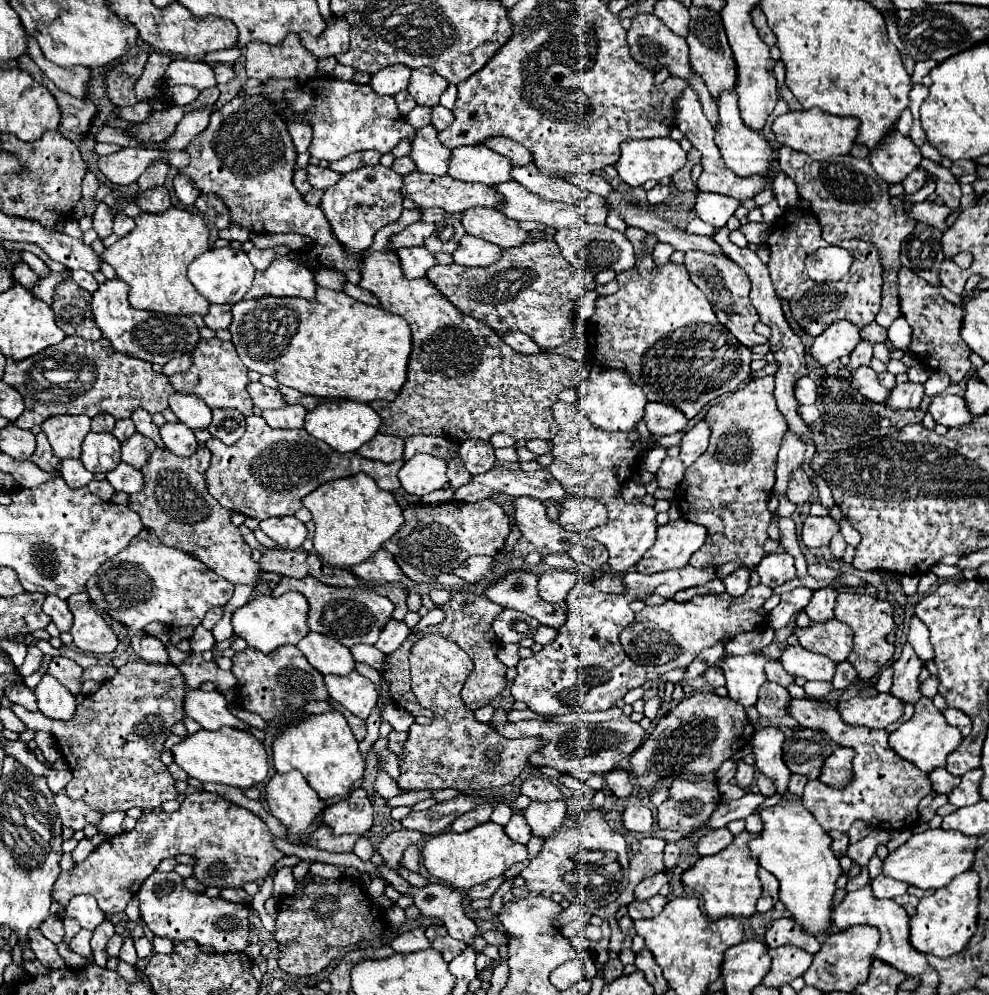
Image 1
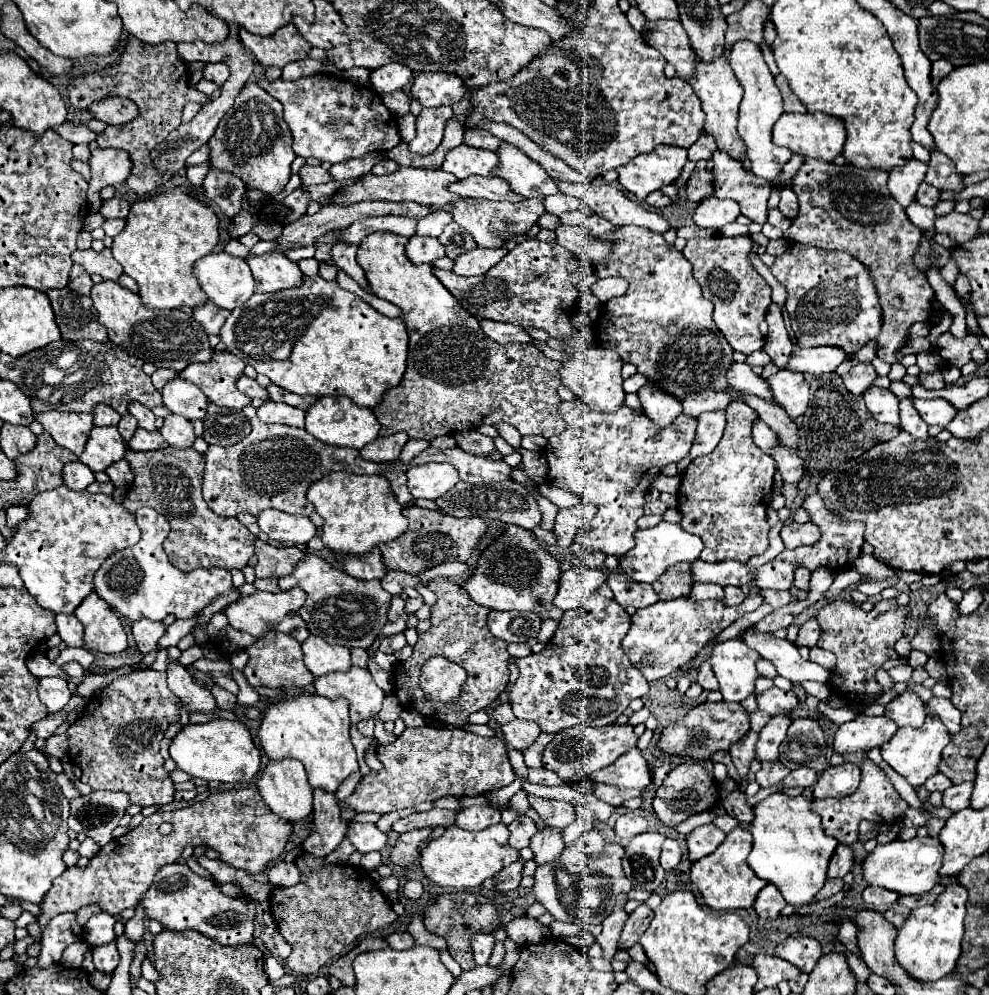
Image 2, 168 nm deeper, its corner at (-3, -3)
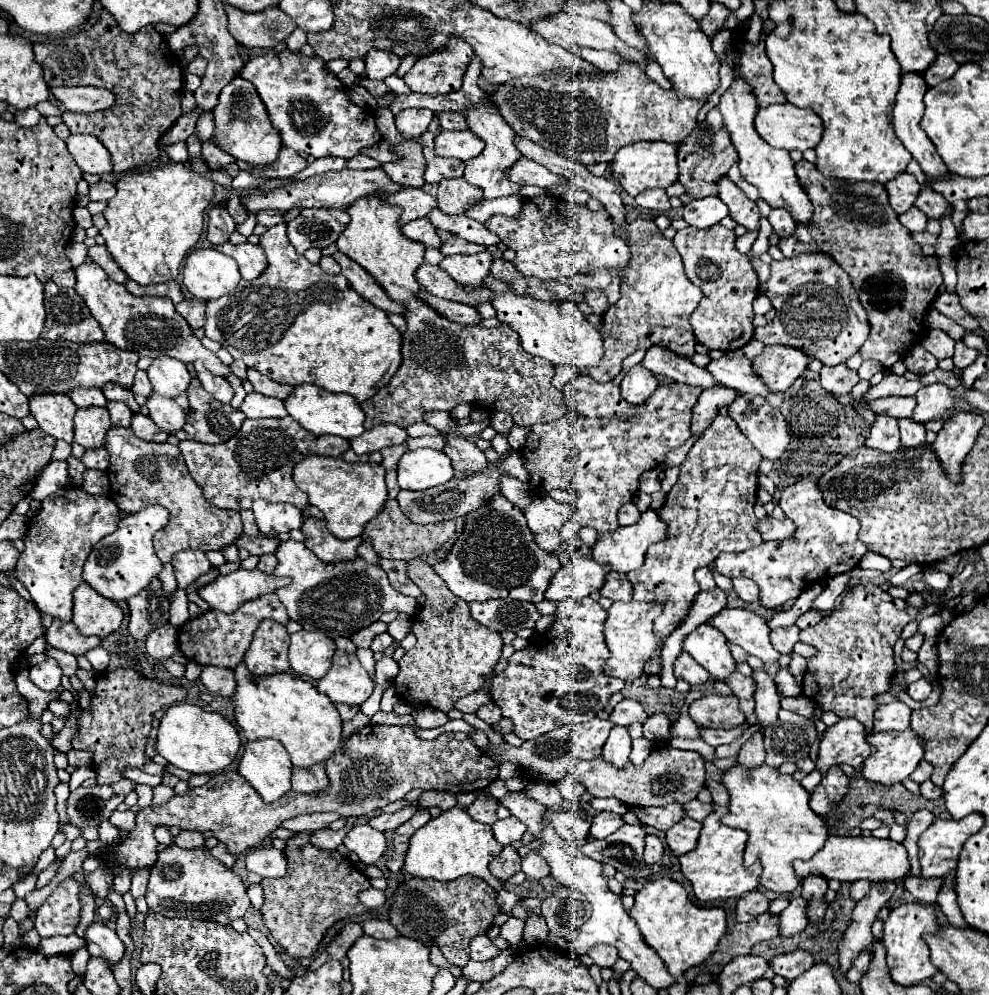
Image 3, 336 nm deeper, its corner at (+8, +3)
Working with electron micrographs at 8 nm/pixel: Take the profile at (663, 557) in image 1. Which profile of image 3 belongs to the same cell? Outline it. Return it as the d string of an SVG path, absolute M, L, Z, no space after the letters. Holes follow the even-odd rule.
M646 510L632 526L620 526L616 532L602 534L590 546L594 560L610 564L612 570L626 574L644 562L646 548L666 538L666 526L654 510Z

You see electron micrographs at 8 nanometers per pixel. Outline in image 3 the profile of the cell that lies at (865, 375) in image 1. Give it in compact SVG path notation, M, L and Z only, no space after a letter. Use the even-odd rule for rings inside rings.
M876 416L876 424L870 430L870 436L864 442L866 448L874 448L880 452L896 452L900 450L900 432L898 432L898 422L894 418L884 418Z

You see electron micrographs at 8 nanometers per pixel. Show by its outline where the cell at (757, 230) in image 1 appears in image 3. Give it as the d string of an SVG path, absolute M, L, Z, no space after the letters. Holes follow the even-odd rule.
M746 232L744 236L740 236L740 238L736 240L736 248L738 248L744 256L748 256L748 254L752 252L754 240L756 240L756 232Z

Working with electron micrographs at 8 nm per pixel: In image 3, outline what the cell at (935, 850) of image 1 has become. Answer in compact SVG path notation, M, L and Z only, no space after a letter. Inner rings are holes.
M828 836L824 846L810 860L794 860L794 872L800 880L816 874L826 880L838 882L856 882L860 878L866 880L898 880L908 876L910 862L908 852L902 842L894 842L890 838L878 840L872 836Z

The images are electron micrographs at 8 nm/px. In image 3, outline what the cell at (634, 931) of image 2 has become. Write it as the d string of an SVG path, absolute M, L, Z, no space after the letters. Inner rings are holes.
M600 944L600 946L594 946L592 950L588 950L588 956L594 960L596 966L600 966L600 968L612 968L614 962L618 960L618 950L612 948L612 946Z

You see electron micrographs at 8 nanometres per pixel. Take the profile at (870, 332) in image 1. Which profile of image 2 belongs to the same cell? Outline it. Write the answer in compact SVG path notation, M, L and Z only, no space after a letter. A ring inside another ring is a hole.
M873 340L873 342L867 342L865 346L861 346L855 354L853 354L857 360L861 360L861 362L871 362L875 356L877 356L877 342Z

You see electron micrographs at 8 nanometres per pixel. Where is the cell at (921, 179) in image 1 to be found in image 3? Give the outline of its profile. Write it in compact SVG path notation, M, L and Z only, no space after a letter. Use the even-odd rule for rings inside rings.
M922 186L922 192L916 200L916 208L922 210L928 220L942 220L944 216L950 216L952 214L952 204L948 200L944 200L942 194Z

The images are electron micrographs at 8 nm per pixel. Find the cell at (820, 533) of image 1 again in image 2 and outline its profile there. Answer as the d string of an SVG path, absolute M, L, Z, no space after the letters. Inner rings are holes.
M791 522L791 524L783 526L783 530L781 530L781 538L783 538L785 548L811 546L819 540L819 536L821 536L821 530L813 522L805 522L805 524Z

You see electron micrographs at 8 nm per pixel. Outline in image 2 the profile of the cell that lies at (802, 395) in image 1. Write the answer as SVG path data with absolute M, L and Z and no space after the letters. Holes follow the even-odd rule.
M779 370L769 380L775 400L787 410L791 418L801 416L809 406L809 384L801 372Z

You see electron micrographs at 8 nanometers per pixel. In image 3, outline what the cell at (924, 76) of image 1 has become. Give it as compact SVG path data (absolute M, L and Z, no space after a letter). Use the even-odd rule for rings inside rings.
M938 56L932 70L928 70L928 74L924 74L924 80L928 86L938 86L940 82L952 78L952 74L958 70L960 64L954 62L954 58L948 58L948 56Z

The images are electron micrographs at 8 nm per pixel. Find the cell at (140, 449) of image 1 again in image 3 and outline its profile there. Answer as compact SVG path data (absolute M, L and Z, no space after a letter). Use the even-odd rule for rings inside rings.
M140 412L134 414L134 418L132 418L132 430L134 430L134 434L136 434L138 438L148 440L148 442L166 442L166 438L168 438L168 432L160 430L160 428L152 422L150 416L144 416L144 414L140 414Z

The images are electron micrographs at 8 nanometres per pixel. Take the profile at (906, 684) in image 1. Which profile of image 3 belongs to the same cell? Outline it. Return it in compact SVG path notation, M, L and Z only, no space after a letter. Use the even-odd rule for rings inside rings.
M904 702L882 704L874 714L874 732L896 732L910 726L912 710Z

